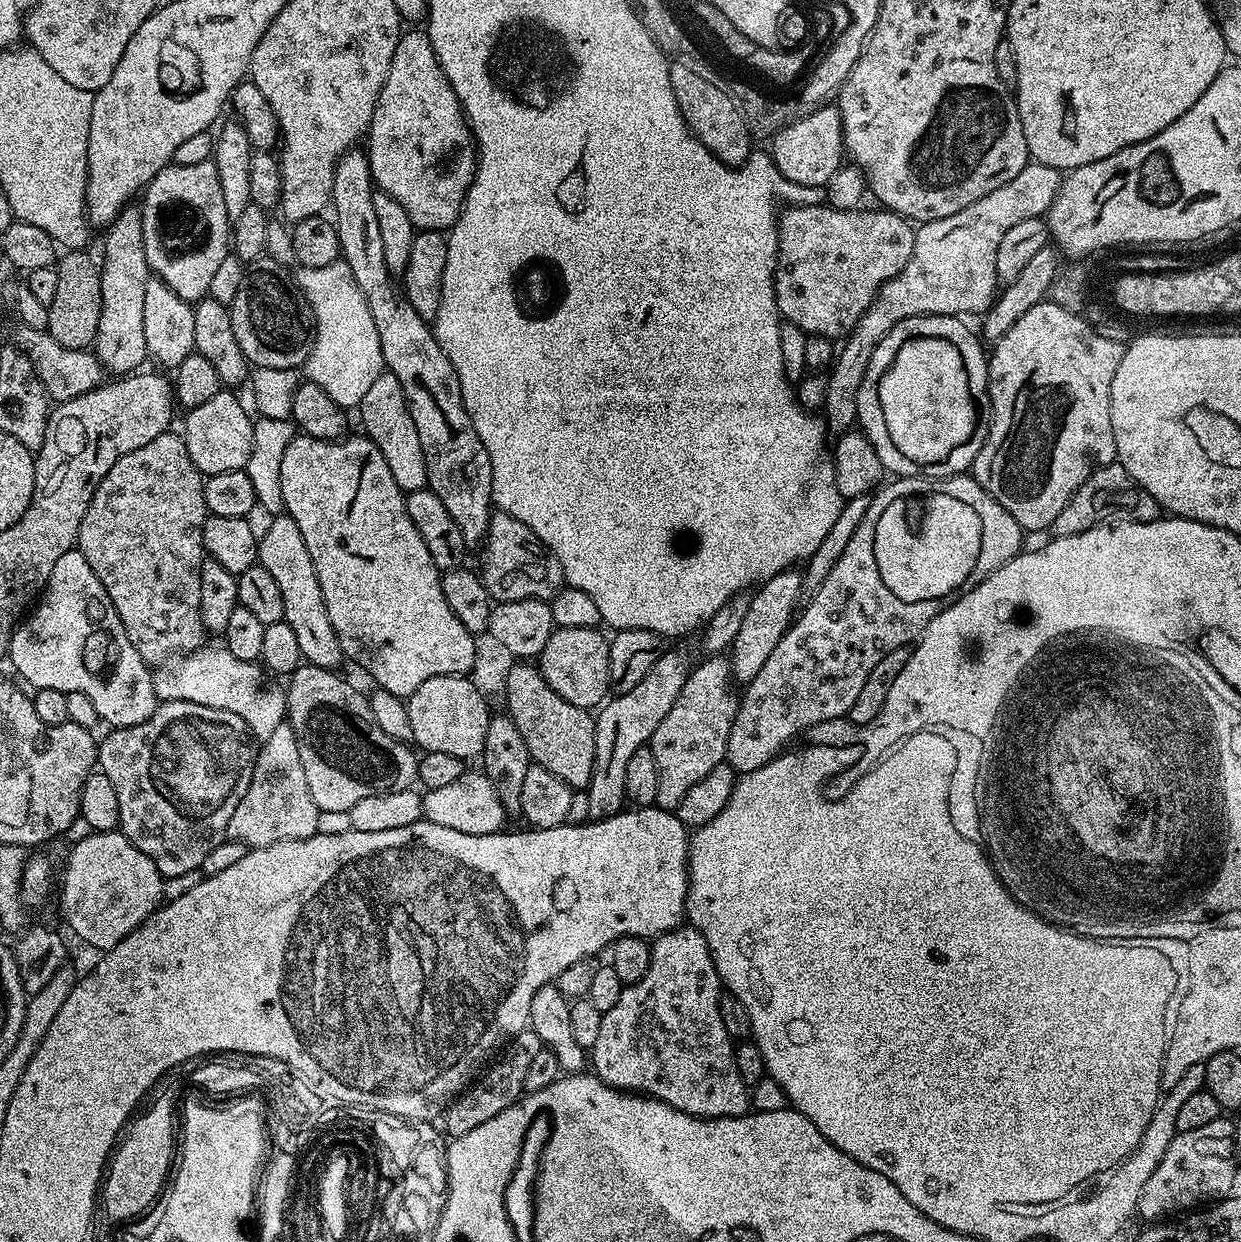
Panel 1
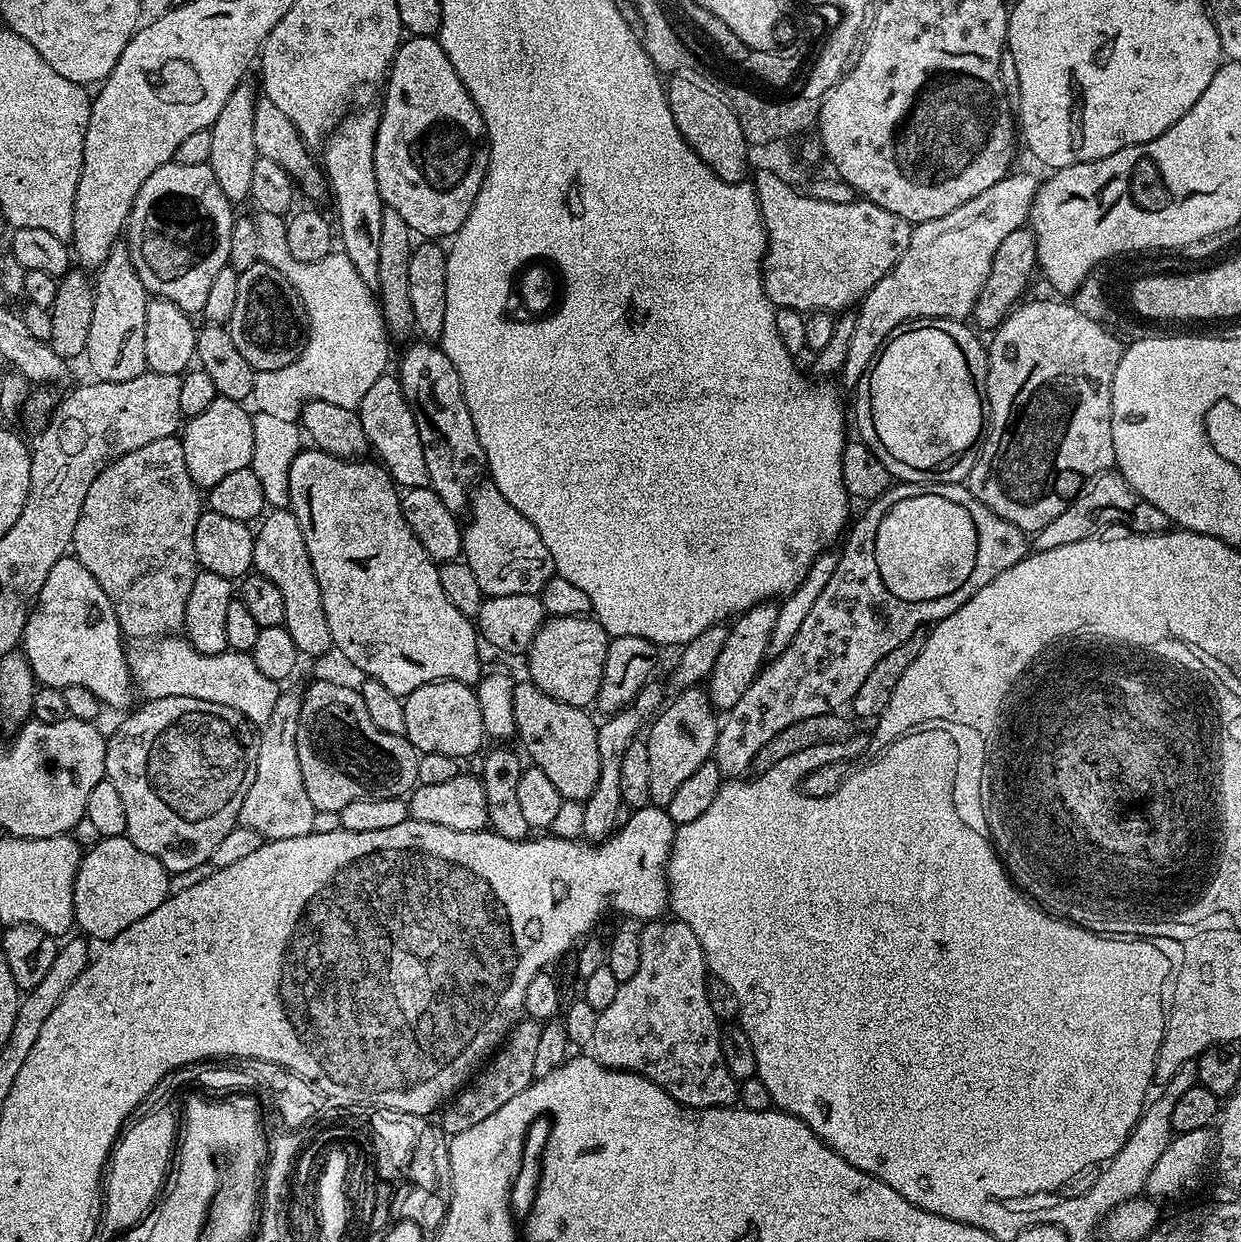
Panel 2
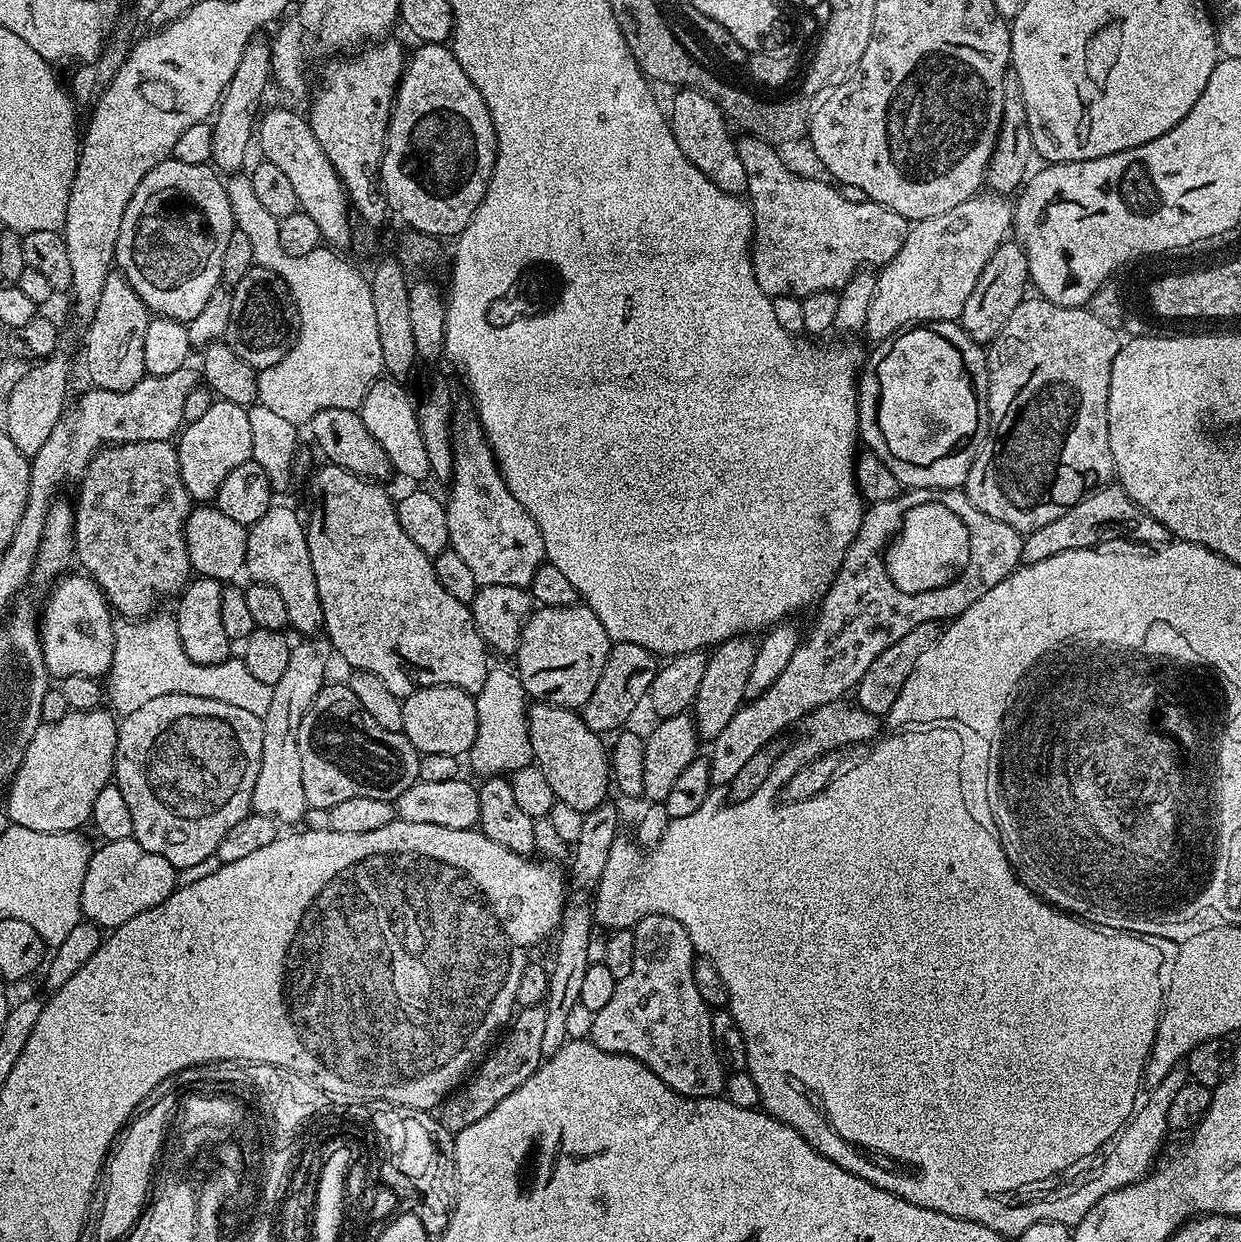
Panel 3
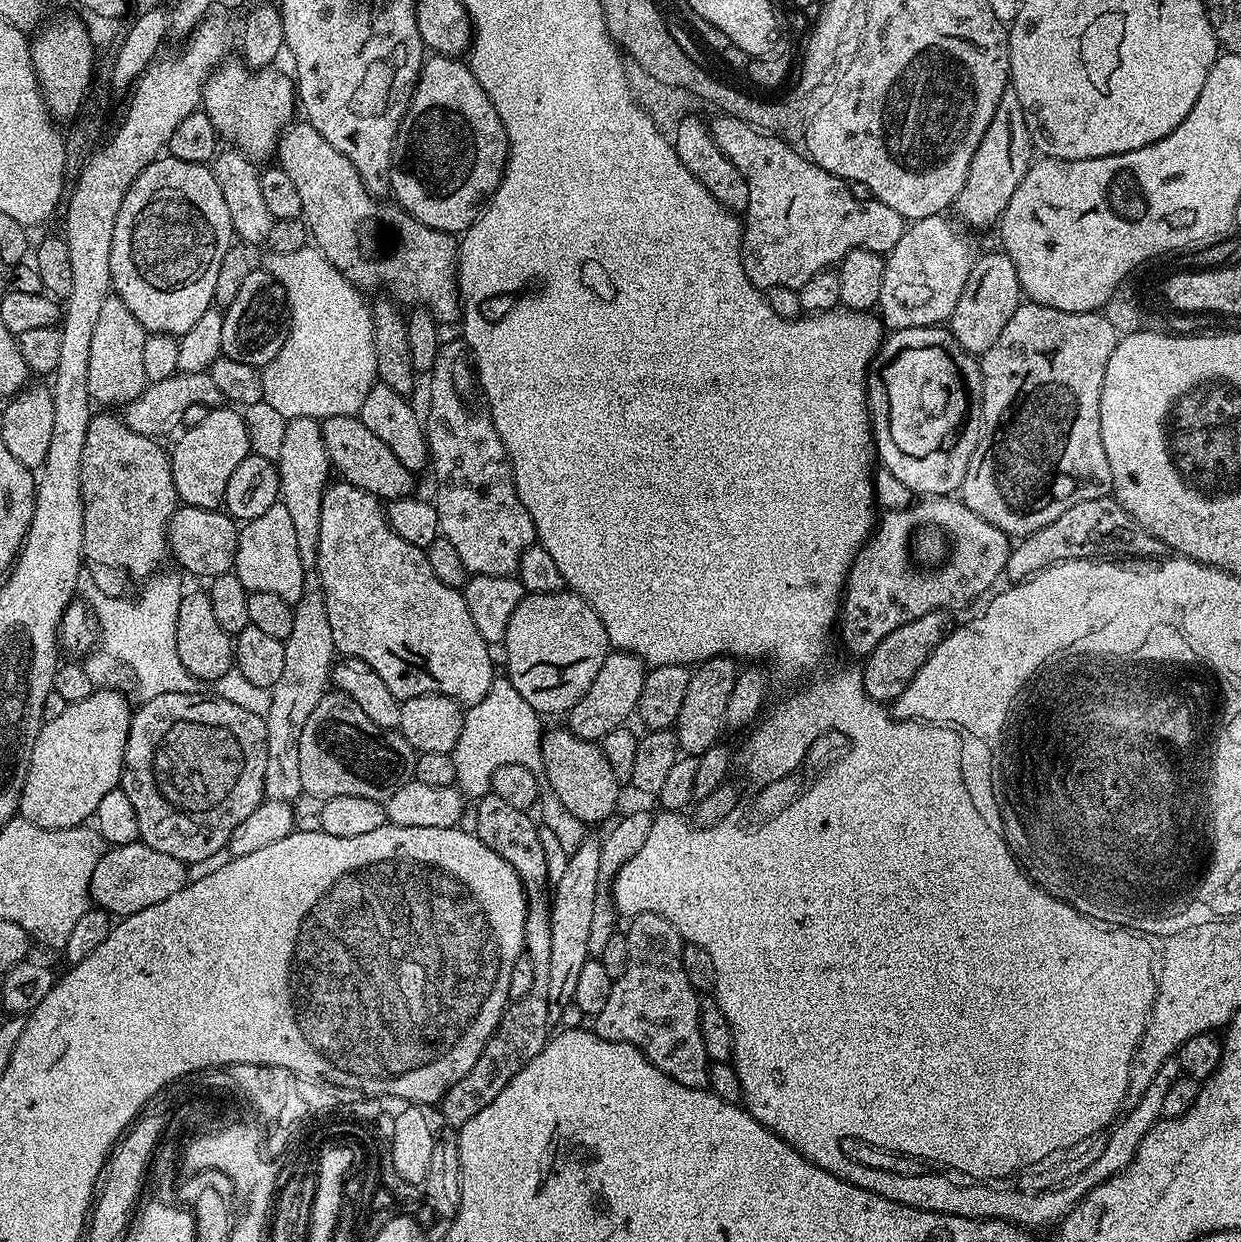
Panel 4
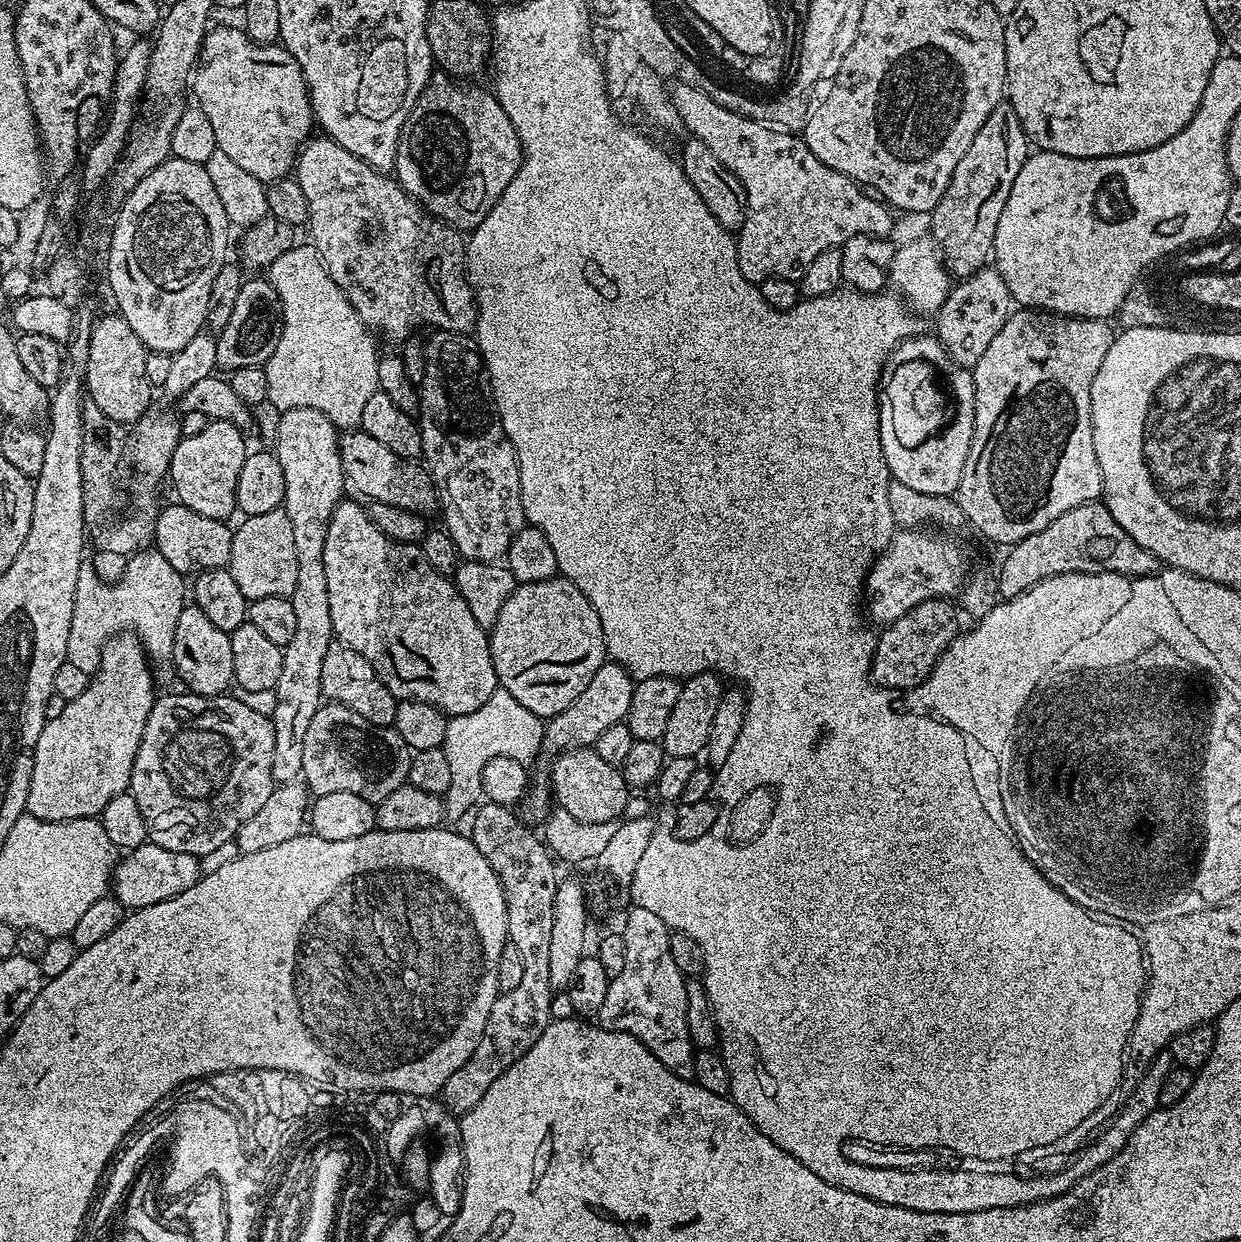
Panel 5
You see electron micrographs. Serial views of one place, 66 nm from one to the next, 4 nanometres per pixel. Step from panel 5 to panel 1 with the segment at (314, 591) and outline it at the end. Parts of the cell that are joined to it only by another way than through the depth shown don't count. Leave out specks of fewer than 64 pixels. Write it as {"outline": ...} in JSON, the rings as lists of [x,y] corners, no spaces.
{"outline":[[[287,722],[280,723],[274,734],[259,745],[254,762],[254,774],[242,802],[230,817],[227,839],[237,840],[245,849],[265,848],[283,840],[301,840],[317,835],[316,827],[321,811],[314,798],[310,798],[310,786],[306,783],[306,770],[302,770],[302,758],[298,754],[298,738]]]}

